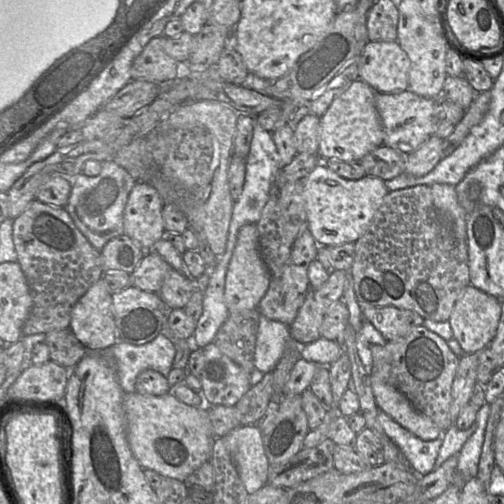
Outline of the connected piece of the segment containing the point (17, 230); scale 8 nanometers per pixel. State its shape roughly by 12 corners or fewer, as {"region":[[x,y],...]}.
{"region":[[65,208],[14,219],[33,300],[22,335],[69,328],[104,275]]}

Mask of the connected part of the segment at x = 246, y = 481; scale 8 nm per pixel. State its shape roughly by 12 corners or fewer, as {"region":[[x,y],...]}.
{"region":[[241,425],[223,437],[247,492],[266,485],[262,431]]}

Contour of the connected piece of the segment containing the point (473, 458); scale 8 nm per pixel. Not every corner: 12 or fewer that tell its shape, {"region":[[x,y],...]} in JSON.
{"region":[[477,412],[476,430],[458,454],[465,483],[477,477],[489,413]]}

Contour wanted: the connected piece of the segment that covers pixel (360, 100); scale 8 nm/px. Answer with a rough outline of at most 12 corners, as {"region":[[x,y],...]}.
{"region":[[358,79],[320,117],[321,160],[383,145],[376,94]]}

